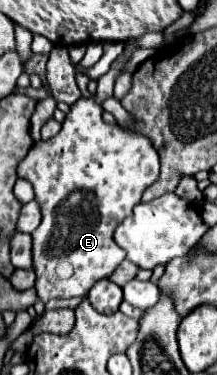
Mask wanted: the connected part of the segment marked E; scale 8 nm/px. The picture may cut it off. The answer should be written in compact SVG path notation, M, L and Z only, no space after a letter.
M127 40L123 54L111 64L111 70L97 80L97 98L79 98L71 106L71 112L65 116L61 132L49 140L35 142L29 154L17 166L17 178L25 178L27 182L31 182L35 200L39 202L43 216L39 228L31 234L33 270L37 274L35 292L43 302L51 298L85 298L95 282L111 276L111 272L125 260L125 252L113 240L115 226L131 214L133 206L141 202L141 194L145 192L145 188L153 184L159 176L159 156L149 138L141 134L131 134L119 124L105 124L101 120L101 102L113 96L113 82L121 74L123 62L135 50L135 40Z

